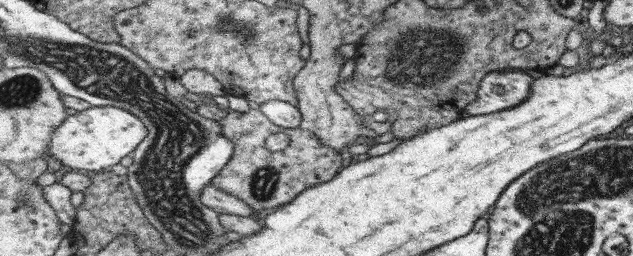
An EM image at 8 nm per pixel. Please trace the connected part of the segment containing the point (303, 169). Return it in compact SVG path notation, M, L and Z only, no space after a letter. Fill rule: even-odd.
M260 109L246 112L230 110L219 120L227 139L235 143L235 155L232 161L221 170L213 184L258 209L273 209L288 205L303 191L335 179L344 168L337 151L321 143L311 131L300 128L286 131L275 125ZM287 132L290 143L281 151L267 149L269 135Z

